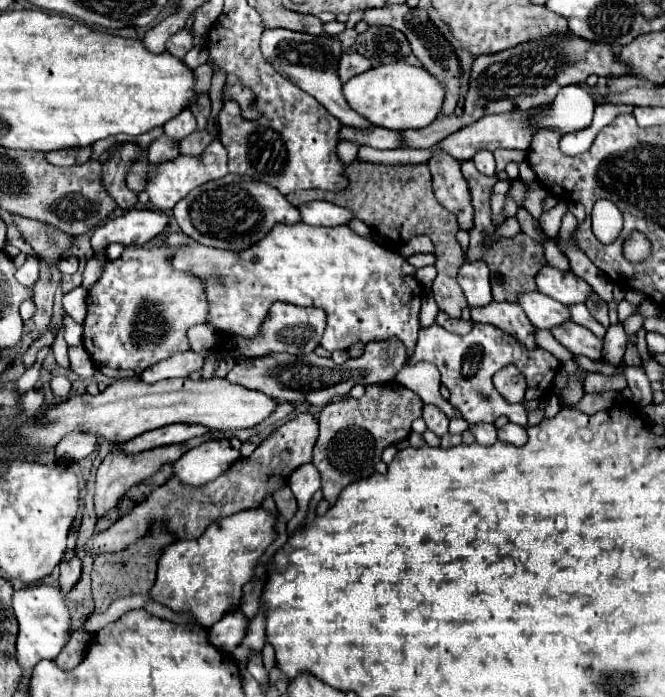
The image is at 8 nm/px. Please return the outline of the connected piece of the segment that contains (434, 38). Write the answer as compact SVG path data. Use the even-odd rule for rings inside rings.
M393 5L393 7L373 7L363 11L363 21L367 25L389 25L407 35L411 41L411 49L415 57L423 63L423 67L439 81L439 85L445 89L445 101L443 101L443 115L453 115L453 109L459 101L459 61L451 49L451 45L445 41L445 37L435 29L435 25L429 21L427 13L419 7L407 7L407 5Z

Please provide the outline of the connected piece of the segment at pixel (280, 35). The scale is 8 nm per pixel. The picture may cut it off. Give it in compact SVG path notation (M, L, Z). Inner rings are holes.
M265 29L261 37L261 51L263 51L263 57L275 67L277 73L281 73L289 81L293 81L297 87L313 95L343 125L357 127L357 129L371 127L371 123L367 123L367 119L363 119L359 113L351 111L351 107L347 107L347 101L343 99L341 81L337 73L339 57L343 53L339 37L311 35L311 33L299 33L289 29Z

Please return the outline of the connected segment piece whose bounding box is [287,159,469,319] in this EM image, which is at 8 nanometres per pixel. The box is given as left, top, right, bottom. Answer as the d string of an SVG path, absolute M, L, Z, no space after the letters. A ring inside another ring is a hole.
M355 159L345 169L345 175L347 175L347 187L341 191L305 189L305 191L289 193L287 201L295 207L315 201L315 199L343 205L349 211L353 211L355 217L367 223L377 235L381 235L393 245L405 245L415 235L427 235L435 245L435 259L437 259L435 267L439 271L435 279L435 287L433 287L433 297L441 311L445 311L453 319L459 319L461 311L469 307L455 279L459 263L463 263L463 249L455 239L455 233L459 231L459 223L451 211L447 211L441 203L437 203L431 189L431 173L427 169L427 163L407 163L407 165L385 167L385 165L361 163L359 159Z

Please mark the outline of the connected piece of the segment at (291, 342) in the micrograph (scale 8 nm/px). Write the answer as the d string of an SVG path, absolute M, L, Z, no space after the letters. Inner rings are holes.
M277 301L271 305L271 311L263 323L263 339L255 339L255 343L243 343L243 339L235 339L235 343L229 343L229 351L233 357L245 355L245 357L263 357L271 351L285 351L291 355L307 355L311 353L325 331L327 315L319 307L299 307L291 303Z

